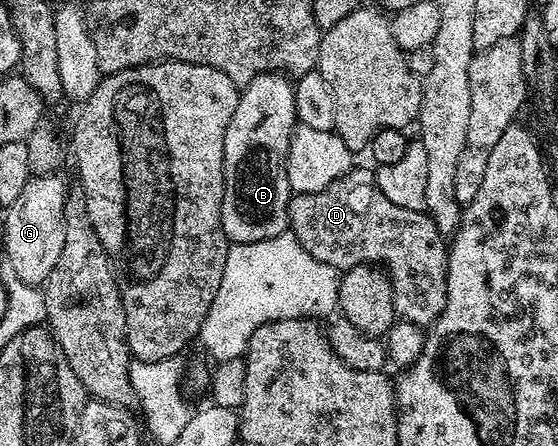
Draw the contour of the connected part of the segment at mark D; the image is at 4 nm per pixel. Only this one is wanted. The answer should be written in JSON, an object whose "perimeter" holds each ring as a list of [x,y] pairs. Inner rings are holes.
{"perimeter":[[[360,167],[344,173],[338,181],[331,183],[318,193],[299,193],[289,199],[289,229],[299,243],[320,263],[330,264],[338,271],[356,265],[376,265],[389,275],[393,284],[393,311],[402,321],[428,327],[443,311],[447,303],[447,259],[449,250],[446,238],[435,227],[429,214],[424,211],[407,211],[398,207],[379,191],[376,176]]]}

